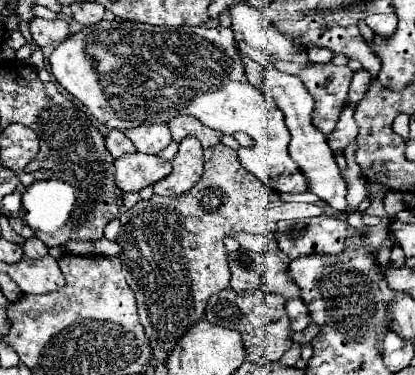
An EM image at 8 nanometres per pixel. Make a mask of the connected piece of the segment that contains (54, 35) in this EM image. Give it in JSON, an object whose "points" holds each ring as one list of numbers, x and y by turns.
{"points":[[58,16,56,20,44,20,44,18,34,18,30,22,30,32,32,32,32,40,44,48,44,46,56,46,62,40,66,40,70,36,68,30,68,22]]}

